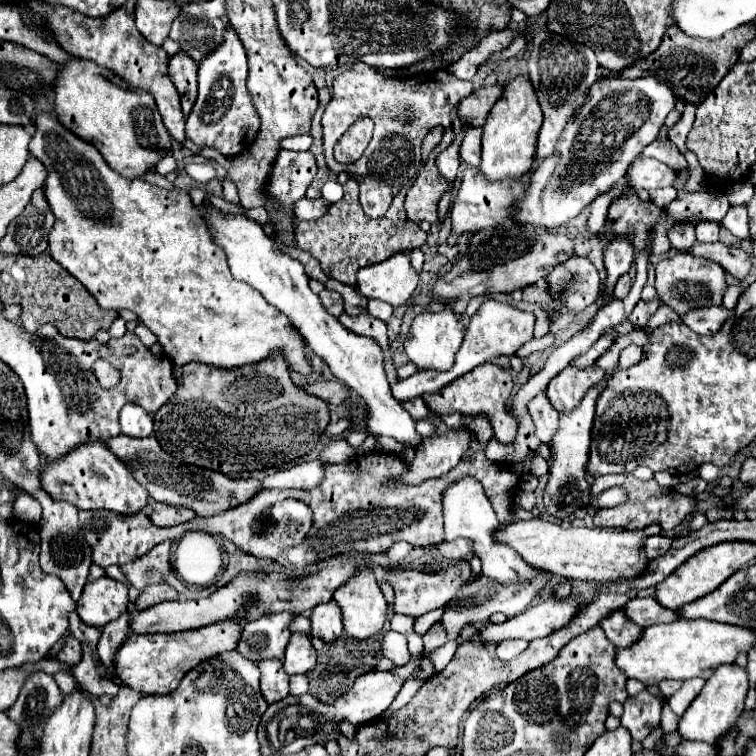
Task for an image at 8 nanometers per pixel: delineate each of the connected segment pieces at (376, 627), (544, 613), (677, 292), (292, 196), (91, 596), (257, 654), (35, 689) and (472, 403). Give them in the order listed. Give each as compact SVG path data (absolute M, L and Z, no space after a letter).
M359 564L357 576L335 590L335 602L341 608L345 632L353 640L367 640L367 638L371 638L371 636L381 632L381 628L385 624L385 618L387 618L387 608L389 606L385 602L383 592L377 586L377 580L373 578L373 572L371 572L369 564Z
M545 600L541 604L535 604L521 612L519 616L503 622L493 624L485 622L479 628L479 642L483 646L497 646L503 640L511 638L523 638L523 640L535 640L545 638L551 632L563 628L575 614L579 612L579 604L575 600Z
M673 254L669 258L663 258L657 264L657 280L655 290L663 304L671 306L677 314L685 314L695 308L705 306L721 306L723 294L727 290L727 278L725 268L713 260L707 258L695 258L691 254Z
M281 150L273 162L263 192L271 204L265 206L267 212L273 214L279 208L283 208L291 216L291 220L295 220L293 204L305 196L305 190L315 174L317 174L317 166L311 152Z
M101 576L99 580L85 584L77 602L77 614L89 626L103 626L125 612L127 606L127 586L123 582Z
M277 614L247 622L241 632L237 652L253 662L283 660L285 646L291 636L289 632L291 618L293 614Z
M37 670L27 676L17 702L7 710L9 718L21 726L21 750L27 750L33 742L41 740L43 724L61 700L63 694L51 674Z
M491 362L487 364L481 364L479 368L471 370L467 376L455 380L455 384L447 384L447 388L443 388L443 392L439 394L427 394L423 396L425 404L429 406L429 410L435 414L435 416L443 416L443 414L465 414L465 416L487 416L491 426L493 426L493 432L495 432L495 440L503 446L507 444L513 444L515 438L517 438L517 420L509 414L507 410L507 402L509 402L509 396L511 396L511 390L513 390L513 380L511 380L511 372L509 370L503 370Z

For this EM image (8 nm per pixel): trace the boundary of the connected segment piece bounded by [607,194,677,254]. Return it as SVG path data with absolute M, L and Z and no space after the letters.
M635 194L623 196L609 206L607 224L615 234L627 234L633 238L633 246L637 250L645 248L645 238L649 230L655 232L655 242L651 246L651 254L667 254L671 244L667 240L667 230L677 224L673 220L663 218L663 210L653 202L641 202Z

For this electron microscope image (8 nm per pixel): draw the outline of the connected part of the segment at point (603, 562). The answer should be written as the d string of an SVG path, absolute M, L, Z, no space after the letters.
M533 518L501 528L495 536L499 536L499 542L515 548L527 564L547 568L547 572L557 578L615 582L621 578L635 578L645 570L649 560L643 552L643 542L659 532L659 524L651 524L643 530L597 530L575 526L561 528L557 522Z

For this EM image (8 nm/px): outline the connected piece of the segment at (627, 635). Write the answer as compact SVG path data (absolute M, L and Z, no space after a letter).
M623 610L611 612L607 618L601 620L599 626L605 630L607 638L617 648L629 648L643 636L643 628L639 628L637 624L631 624L631 620L627 620L627 616L623 616Z

